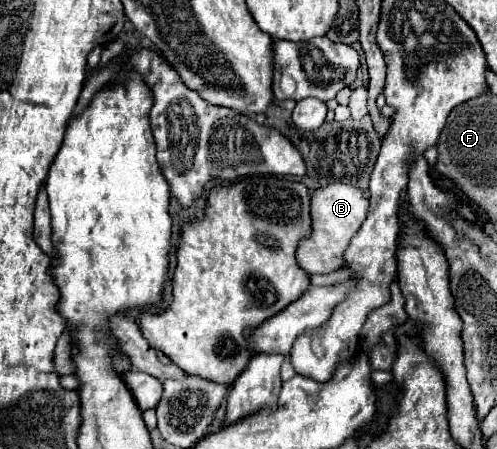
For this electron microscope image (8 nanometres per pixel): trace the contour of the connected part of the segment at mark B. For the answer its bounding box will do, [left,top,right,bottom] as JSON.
[297,185,369,275]

